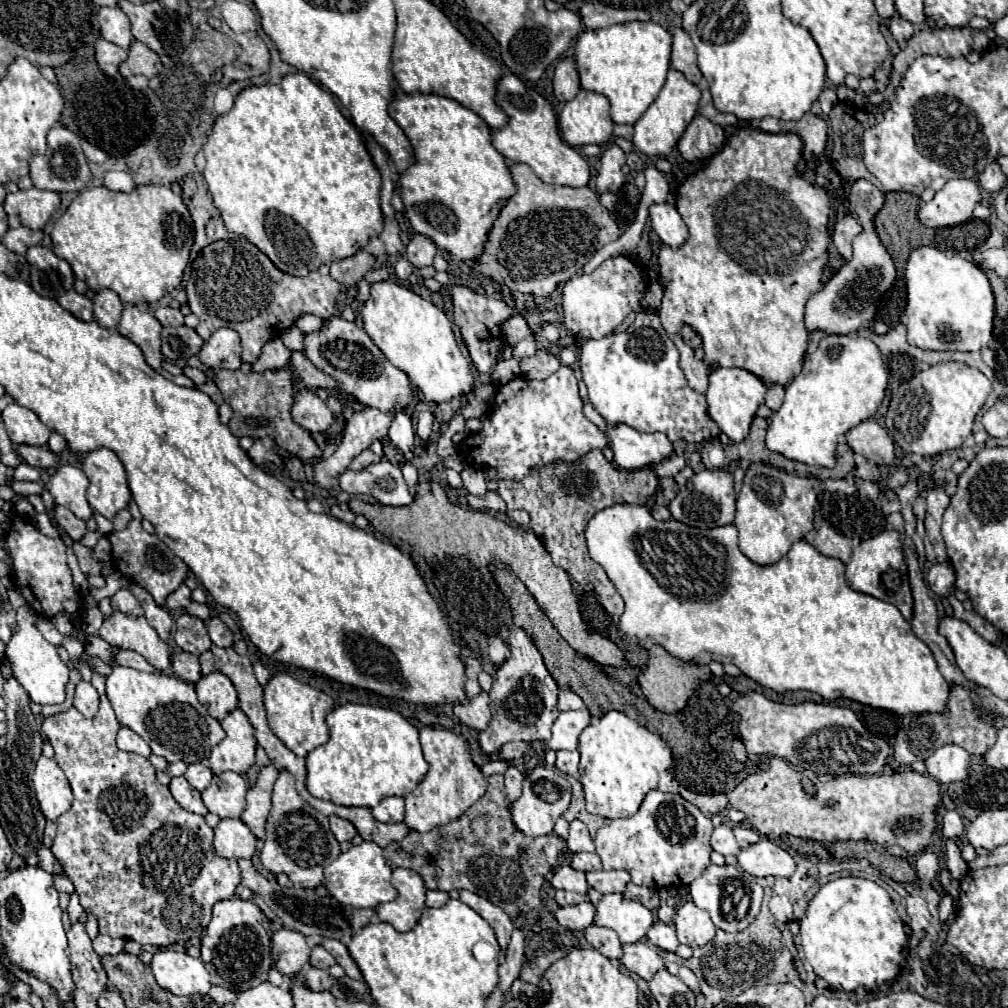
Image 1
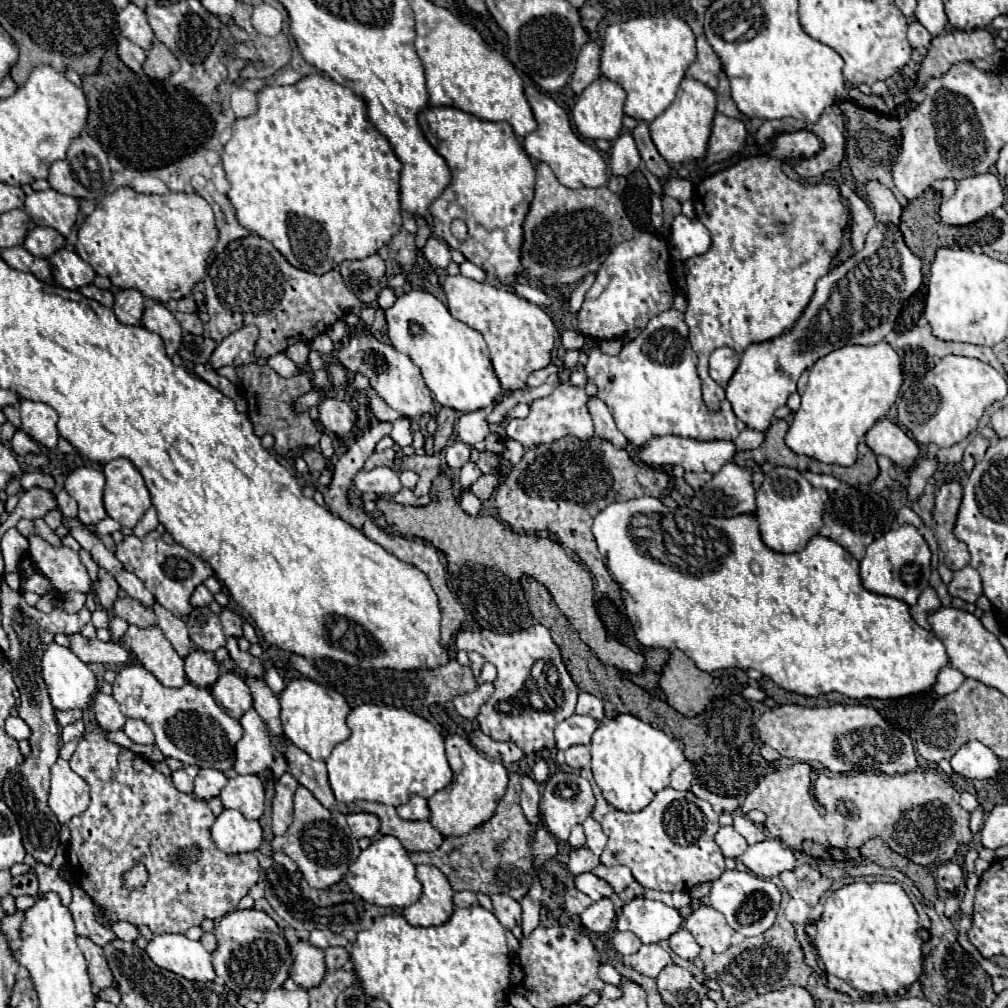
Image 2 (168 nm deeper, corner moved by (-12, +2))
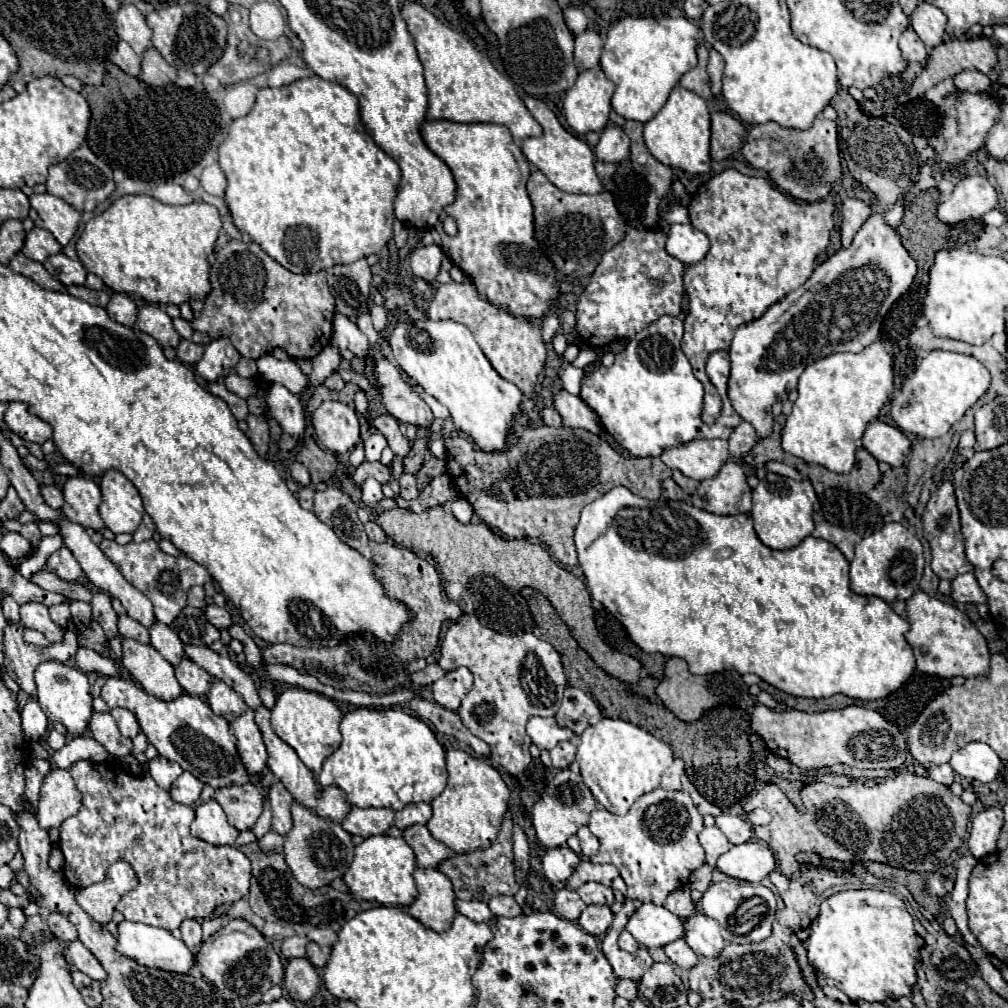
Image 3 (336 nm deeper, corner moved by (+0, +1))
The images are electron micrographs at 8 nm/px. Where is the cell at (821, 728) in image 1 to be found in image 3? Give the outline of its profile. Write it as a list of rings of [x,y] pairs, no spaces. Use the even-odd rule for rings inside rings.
[[[756,706],[750,724],[754,732],[764,738],[772,754],[790,760],[802,770],[818,770],[834,764],[848,764],[854,768],[900,768],[906,760],[904,734],[876,710],[866,710],[862,706],[816,714]]]

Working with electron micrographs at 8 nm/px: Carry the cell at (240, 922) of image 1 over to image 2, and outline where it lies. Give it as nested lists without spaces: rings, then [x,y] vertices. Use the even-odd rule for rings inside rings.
[[[236,909],[228,913],[214,929],[218,947],[212,953],[214,971],[218,979],[236,995],[244,995],[254,1003],[262,1001],[264,991],[284,985],[290,973],[290,951],[282,929],[268,913],[256,909]]]

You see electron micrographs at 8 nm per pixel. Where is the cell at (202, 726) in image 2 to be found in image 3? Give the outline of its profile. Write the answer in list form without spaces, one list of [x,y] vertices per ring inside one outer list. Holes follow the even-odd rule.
[[[118,676],[106,678],[102,686],[102,700],[110,706],[122,706],[136,714],[140,728],[146,732],[148,742],[156,746],[158,754],[170,762],[178,762],[182,770],[194,774],[200,782],[212,786],[214,790],[224,786],[240,786],[250,782],[250,774],[244,770],[236,750],[236,736],[230,732],[228,722],[214,714],[206,700],[190,694],[182,694],[176,700],[164,702],[146,694],[136,682],[122,680]]]

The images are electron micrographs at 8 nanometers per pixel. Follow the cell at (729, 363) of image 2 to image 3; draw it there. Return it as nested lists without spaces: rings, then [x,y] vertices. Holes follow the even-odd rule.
[[[662,316],[656,322],[652,322],[648,328],[638,332],[636,338],[620,354],[616,354],[616,362],[610,368],[598,366],[592,372],[588,372],[582,380],[580,398],[598,414],[600,422],[612,434],[612,438],[618,444],[622,444],[632,456],[658,458],[664,450],[690,442],[690,440],[696,440],[696,438],[728,438],[732,434],[732,430],[742,422],[742,418],[734,412],[734,408],[728,400],[727,383],[730,375],[728,352],[720,350],[720,352],[710,354],[708,364],[706,364],[706,372],[722,396],[722,414],[714,424],[708,426],[700,418],[702,404],[704,404],[704,386],[692,374],[692,366],[690,366],[688,358],[684,356],[684,352],[680,350],[680,342],[682,342],[682,322],[676,316]]]

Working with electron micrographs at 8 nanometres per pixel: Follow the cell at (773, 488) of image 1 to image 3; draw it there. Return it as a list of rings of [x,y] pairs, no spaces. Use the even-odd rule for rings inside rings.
[[[768,472],[766,478],[760,480],[760,484],[752,492],[750,514],[752,514],[754,530],[758,538],[774,550],[786,550],[786,548],[798,546],[806,536],[812,534],[815,528],[813,506],[817,498],[809,480],[792,480],[792,478]]]

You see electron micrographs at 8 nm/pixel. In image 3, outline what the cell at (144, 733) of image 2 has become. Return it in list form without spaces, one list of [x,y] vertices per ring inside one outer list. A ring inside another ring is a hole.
[[[114,708],[110,714],[116,718],[116,724],[118,724],[118,728],[120,728],[120,732],[124,736],[136,738],[136,734],[140,732],[140,726],[136,722],[136,716],[130,710],[126,710],[126,708]]]

